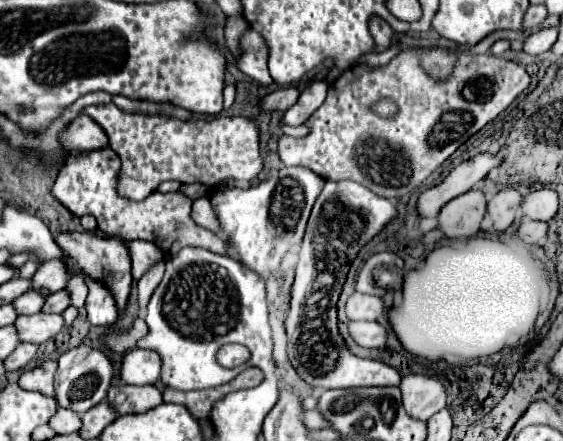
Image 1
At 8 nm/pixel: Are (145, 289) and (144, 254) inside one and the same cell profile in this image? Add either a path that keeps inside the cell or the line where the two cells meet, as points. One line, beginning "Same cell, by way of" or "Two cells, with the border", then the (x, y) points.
Two cells, with the border (139, 281), (144, 277), (144, 274), (149, 273), (149, 271), (156, 264), (159, 264), (163, 259)

